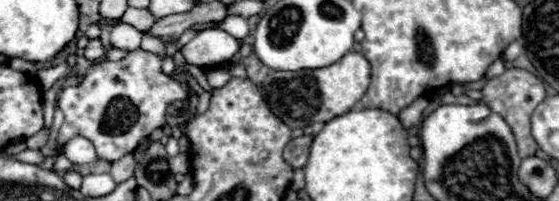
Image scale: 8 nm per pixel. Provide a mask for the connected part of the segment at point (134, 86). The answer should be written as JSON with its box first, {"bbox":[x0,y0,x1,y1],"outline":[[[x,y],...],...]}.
{"bbox":[57,49,187,161],"outline":[[[135,49],[121,61],[97,61],[83,75],[75,87],[65,87],[59,95],[59,109],[63,109],[65,121],[57,133],[57,145],[63,147],[69,139],[81,135],[89,139],[99,159],[117,161],[131,153],[137,143],[157,127],[167,123],[167,105],[187,99],[187,91],[161,71],[161,57]]]}

